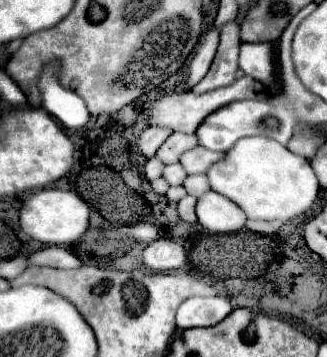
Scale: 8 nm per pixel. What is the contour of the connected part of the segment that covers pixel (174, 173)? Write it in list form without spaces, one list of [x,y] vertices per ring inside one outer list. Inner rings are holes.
[[[174,163],[174,165],[166,165],[166,167],[164,167],[162,177],[164,177],[170,185],[182,185],[184,179],[186,179],[186,173],[184,173],[184,169],[182,169],[180,163]]]

